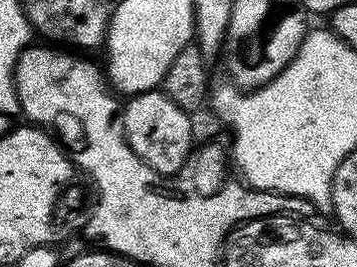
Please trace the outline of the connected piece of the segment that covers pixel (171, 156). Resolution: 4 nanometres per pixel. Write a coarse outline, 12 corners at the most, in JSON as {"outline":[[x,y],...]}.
{"outline":[[159,89],[126,98],[129,147],[172,177],[193,151],[192,114]]}

